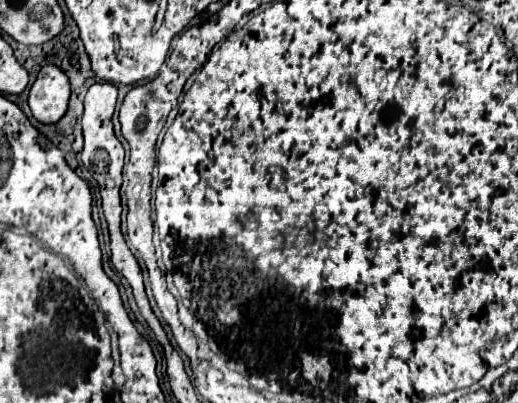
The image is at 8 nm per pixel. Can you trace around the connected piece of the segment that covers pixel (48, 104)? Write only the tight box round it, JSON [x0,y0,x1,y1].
[29,64,69,124]

